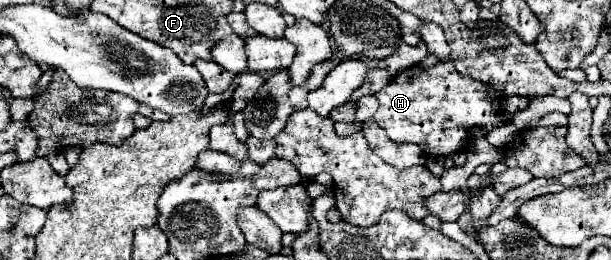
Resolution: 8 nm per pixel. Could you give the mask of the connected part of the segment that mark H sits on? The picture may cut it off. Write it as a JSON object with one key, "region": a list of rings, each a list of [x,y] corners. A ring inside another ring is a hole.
{"region":[[[428,54],[420,64],[400,72],[388,86],[376,92],[380,102],[374,120],[386,130],[390,140],[402,144],[412,142],[422,148],[424,154],[434,158],[446,158],[458,154],[466,148],[470,130],[484,128],[484,134],[496,126],[506,124],[502,112],[504,96],[498,96],[492,88],[486,88],[480,80],[470,76],[460,76],[454,68],[454,60],[440,60]]]}

